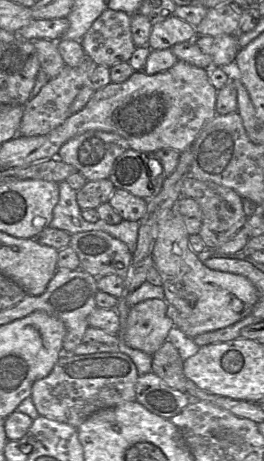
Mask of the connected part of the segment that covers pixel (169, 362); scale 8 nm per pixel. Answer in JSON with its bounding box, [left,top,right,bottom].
[152,338,186,392]

